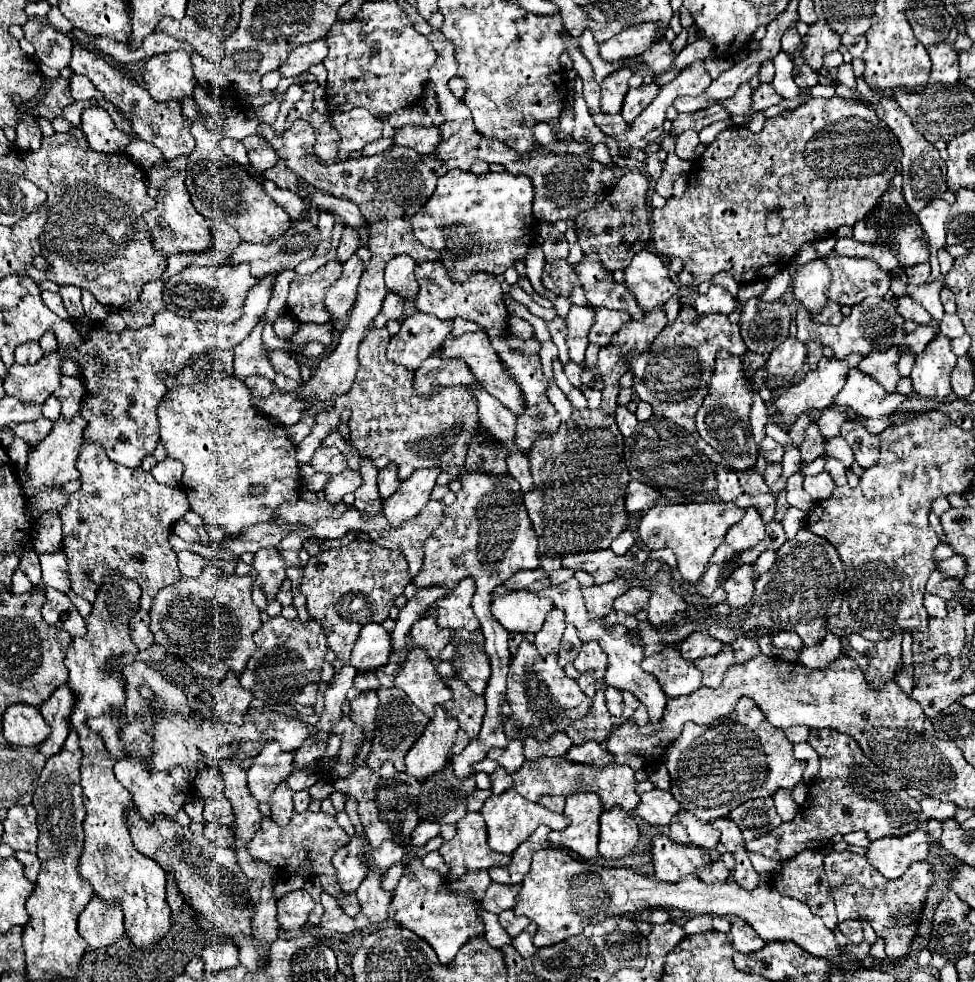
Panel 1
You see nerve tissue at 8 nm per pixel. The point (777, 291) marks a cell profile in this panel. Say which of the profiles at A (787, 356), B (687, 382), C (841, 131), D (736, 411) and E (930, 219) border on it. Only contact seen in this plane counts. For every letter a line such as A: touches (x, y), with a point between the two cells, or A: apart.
A: apart
B: apart
C: touches (777, 272)
D: apart
E: apart

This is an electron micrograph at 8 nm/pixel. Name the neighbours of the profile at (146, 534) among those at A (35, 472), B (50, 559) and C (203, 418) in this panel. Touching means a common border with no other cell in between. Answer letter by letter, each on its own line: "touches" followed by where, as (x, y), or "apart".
A: touches (77, 458)
B: touches (68, 568)
C: touches (186, 495)

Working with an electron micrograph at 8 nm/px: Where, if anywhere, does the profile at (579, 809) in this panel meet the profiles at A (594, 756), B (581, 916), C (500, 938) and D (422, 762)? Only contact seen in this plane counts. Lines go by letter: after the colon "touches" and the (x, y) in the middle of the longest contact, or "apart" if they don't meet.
A: apart
B: touches (556, 846)
C: apart
D: apart

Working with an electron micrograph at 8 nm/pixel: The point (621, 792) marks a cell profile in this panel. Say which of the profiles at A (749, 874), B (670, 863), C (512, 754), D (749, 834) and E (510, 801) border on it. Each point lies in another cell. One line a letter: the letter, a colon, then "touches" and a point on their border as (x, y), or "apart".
A: apart
B: apart
C: touches (511, 772)
D: apart
E: touches (518, 794)

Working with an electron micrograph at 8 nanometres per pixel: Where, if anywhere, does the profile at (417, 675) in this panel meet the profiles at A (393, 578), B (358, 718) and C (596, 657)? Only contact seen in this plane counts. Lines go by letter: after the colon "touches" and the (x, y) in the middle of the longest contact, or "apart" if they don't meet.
A: apart
B: apart
C: apart

